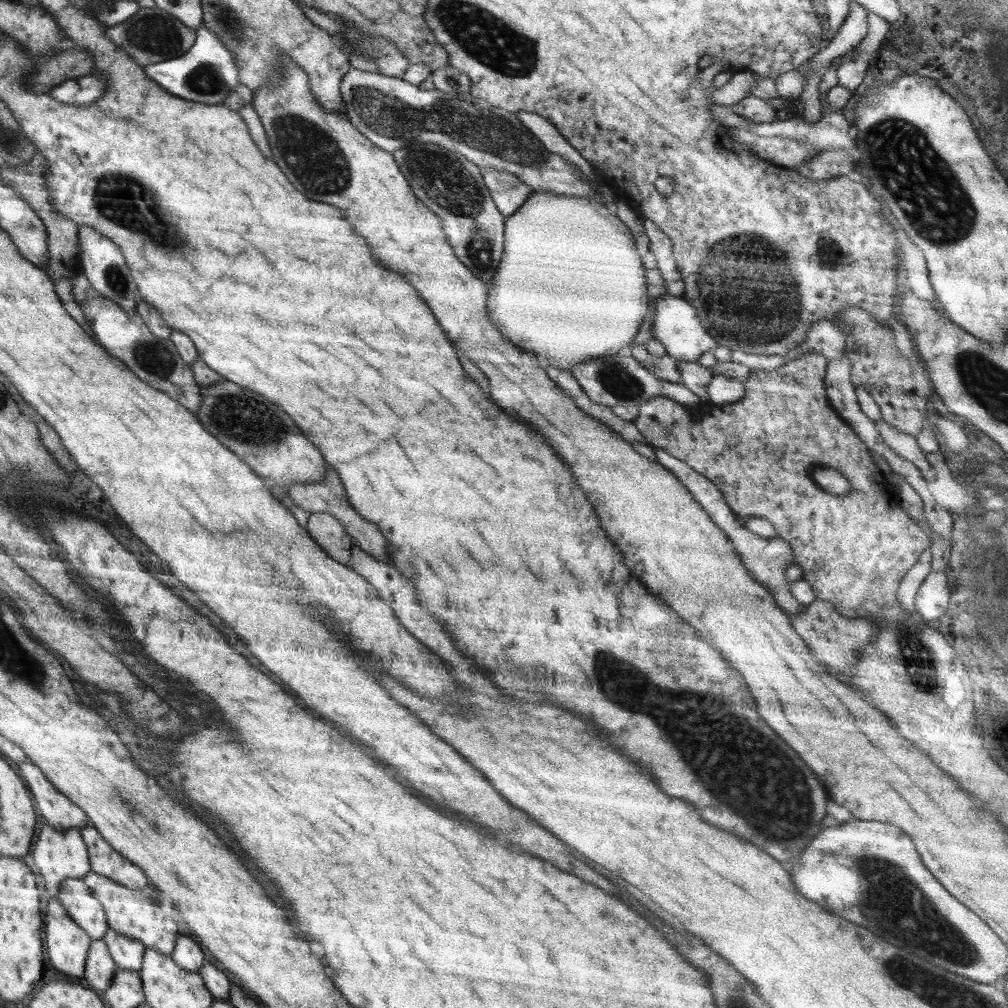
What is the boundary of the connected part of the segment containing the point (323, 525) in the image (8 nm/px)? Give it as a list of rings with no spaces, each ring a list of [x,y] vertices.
[[[327,512],[311,513],[306,529],[328,556],[348,566],[354,540],[335,516]]]

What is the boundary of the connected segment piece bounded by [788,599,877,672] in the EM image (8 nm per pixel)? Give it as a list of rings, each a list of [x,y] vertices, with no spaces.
[[[816,599],[799,614],[788,614],[793,629],[800,635],[809,648],[814,660],[830,664],[838,670],[848,668],[852,672],[852,664],[858,660],[858,650],[872,640],[877,632],[877,624],[868,619],[849,619],[841,615],[830,601]]]

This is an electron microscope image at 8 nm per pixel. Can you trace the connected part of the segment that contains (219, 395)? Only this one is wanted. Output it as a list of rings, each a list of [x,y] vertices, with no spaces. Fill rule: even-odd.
[[[228,379],[200,388],[200,391],[202,406],[197,408],[195,416],[204,420],[203,427],[208,428],[212,436],[220,436],[232,452],[240,452],[241,458],[263,477],[268,489],[279,486],[288,492],[293,484],[320,482],[325,477],[326,462],[322,454],[302,436],[294,420],[268,398]]]

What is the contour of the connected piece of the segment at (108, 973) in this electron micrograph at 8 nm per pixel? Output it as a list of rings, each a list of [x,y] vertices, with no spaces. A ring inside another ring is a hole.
[[[103,939],[91,941],[87,956],[84,977],[94,991],[103,993],[110,986],[118,966]]]

